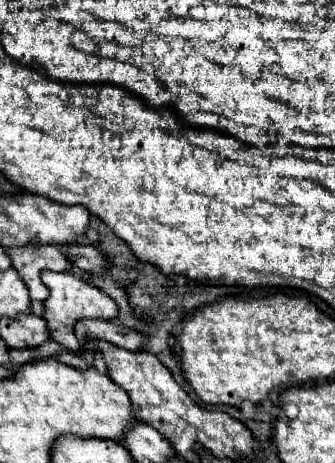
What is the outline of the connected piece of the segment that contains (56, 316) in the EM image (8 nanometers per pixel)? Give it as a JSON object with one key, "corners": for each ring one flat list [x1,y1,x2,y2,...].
{"corners":[[43,271,41,273,41,281,47,285,49,289,49,297,43,301,43,319,47,323,47,329,49,329,49,335,53,341,65,345,71,353,81,353,79,349,79,341,73,333,73,325,77,323,77,319,83,319,83,317,93,317,93,319,115,319,117,317,117,305,115,301,103,293,101,289,97,289,95,285,91,285,89,281,85,279,79,279,77,275,73,273,53,273,53,271]]}

